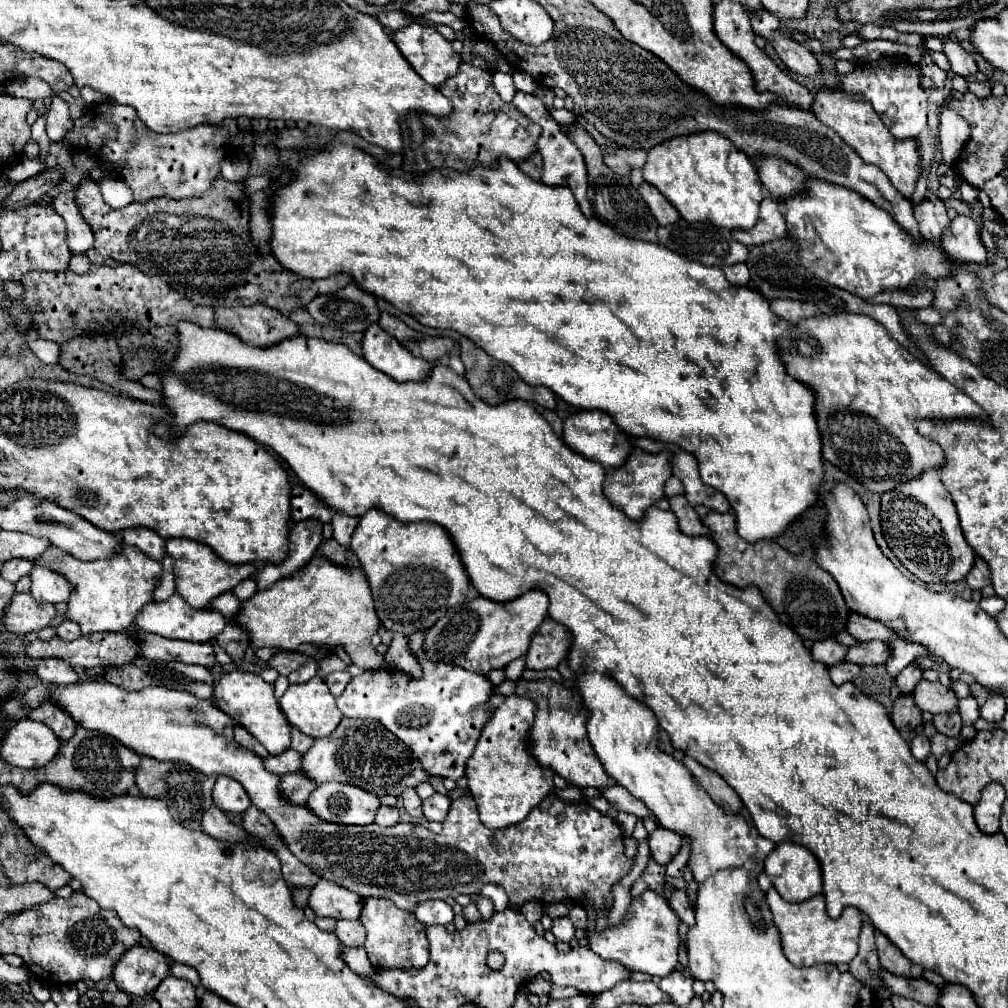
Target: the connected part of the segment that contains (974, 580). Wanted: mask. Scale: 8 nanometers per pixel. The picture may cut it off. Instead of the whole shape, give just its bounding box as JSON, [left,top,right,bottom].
[966,559,992,591]

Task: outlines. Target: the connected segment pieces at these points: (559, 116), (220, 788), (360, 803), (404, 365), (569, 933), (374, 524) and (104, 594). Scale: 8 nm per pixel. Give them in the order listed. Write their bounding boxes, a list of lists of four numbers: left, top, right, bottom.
[[550,109,576,123],[212,777,252,817],[308,781,380,825],[362,323,434,381],[552,917,574,943],[352,509,470,635],[36,545,162,635]]

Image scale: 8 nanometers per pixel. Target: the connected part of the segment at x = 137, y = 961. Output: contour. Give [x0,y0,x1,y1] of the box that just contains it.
[114,947,170,997]

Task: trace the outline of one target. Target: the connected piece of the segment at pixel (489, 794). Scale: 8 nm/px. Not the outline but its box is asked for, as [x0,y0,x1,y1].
[466,695,554,829]

